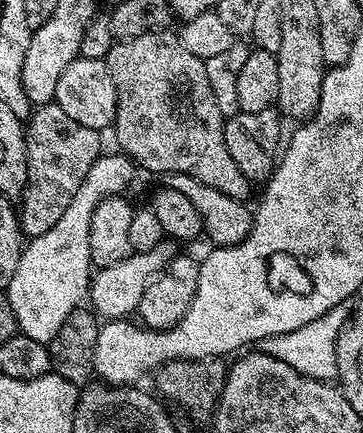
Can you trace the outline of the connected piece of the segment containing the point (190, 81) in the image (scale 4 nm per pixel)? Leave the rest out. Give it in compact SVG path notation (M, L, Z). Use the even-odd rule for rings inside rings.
M155 30L149 34L117 41L110 48L106 61L110 68L110 76L114 80L114 88L116 89L116 120L114 131L116 130L116 142L120 145L117 147L123 153L127 154L141 171L149 170L152 174L165 174L165 176L185 174L202 184L206 184L210 188L218 188L218 192L226 192L226 196L241 200L247 199L247 194L251 190L254 190L254 186L246 176L242 176L242 172L238 172L238 164L234 164L233 158L230 157L230 152L226 152L226 144L224 143L224 123L226 119L222 116L222 112L218 112L218 104L214 100L214 92L210 89L210 80L206 77L203 58L194 56L194 52L182 48L180 39L175 33L169 32L168 30Z

